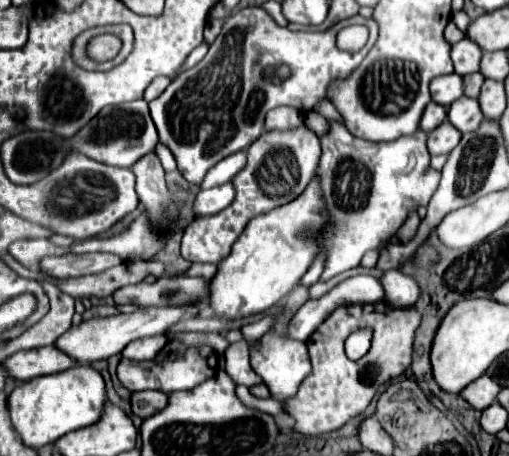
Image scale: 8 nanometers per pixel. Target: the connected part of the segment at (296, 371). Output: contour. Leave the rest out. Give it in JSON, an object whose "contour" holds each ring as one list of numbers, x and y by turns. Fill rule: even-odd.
{"contour":[[294,288,294,292,288,296,288,302,286,310,282,316,278,316,276,324,272,327,268,334,262,336,264,340,264,348,256,348,256,352,252,352,250,356,250,364,254,368,254,372,264,380,264,384,268,386,270,390,270,396,284,402,288,398,292,398,298,390,298,386,302,384,302,380,312,372,312,364,310,364,310,356,308,356,308,350,306,350,306,344,304,342,296,342,290,338,286,338,286,326,292,319,294,314,300,308,300,304,308,298,308,288]]}

